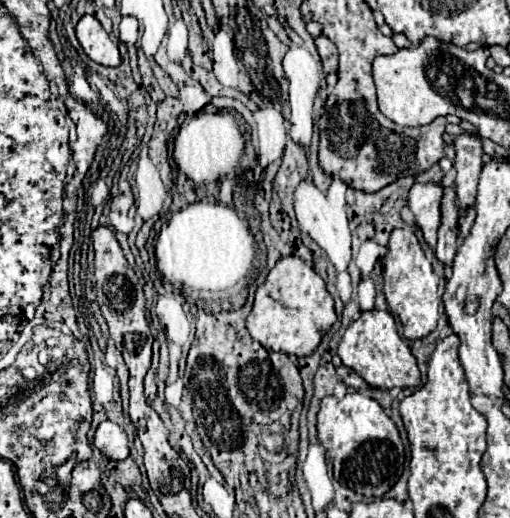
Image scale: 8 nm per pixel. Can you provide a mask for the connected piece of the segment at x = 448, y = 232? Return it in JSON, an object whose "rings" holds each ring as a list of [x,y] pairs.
{"rings":[[[446,188],[446,194],[442,198],[442,226],[438,230],[438,246],[436,246],[436,258],[442,262],[442,266],[454,264],[460,232],[458,220],[460,212],[456,208],[456,192],[454,188]]]}

